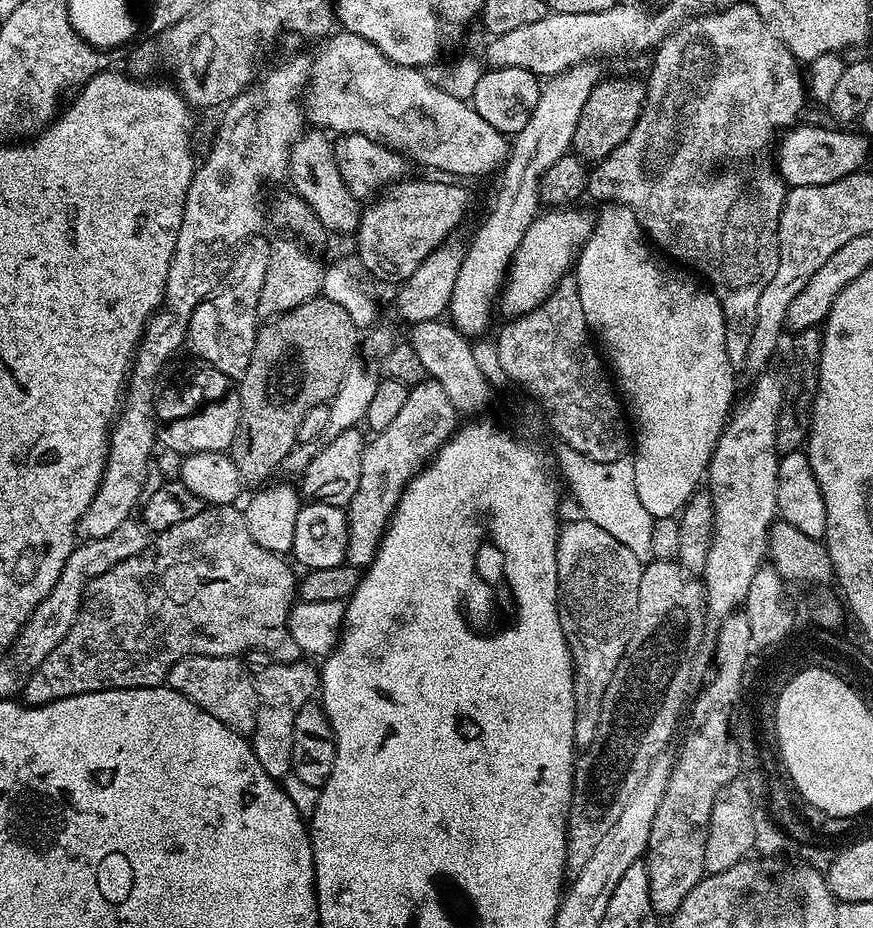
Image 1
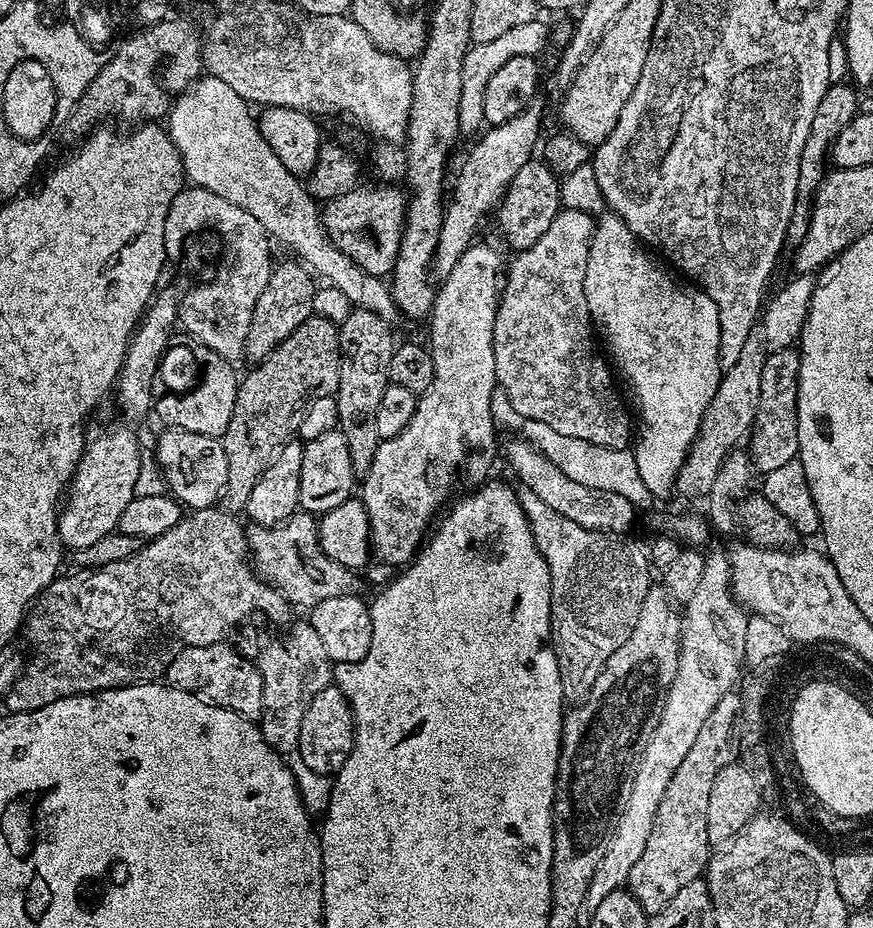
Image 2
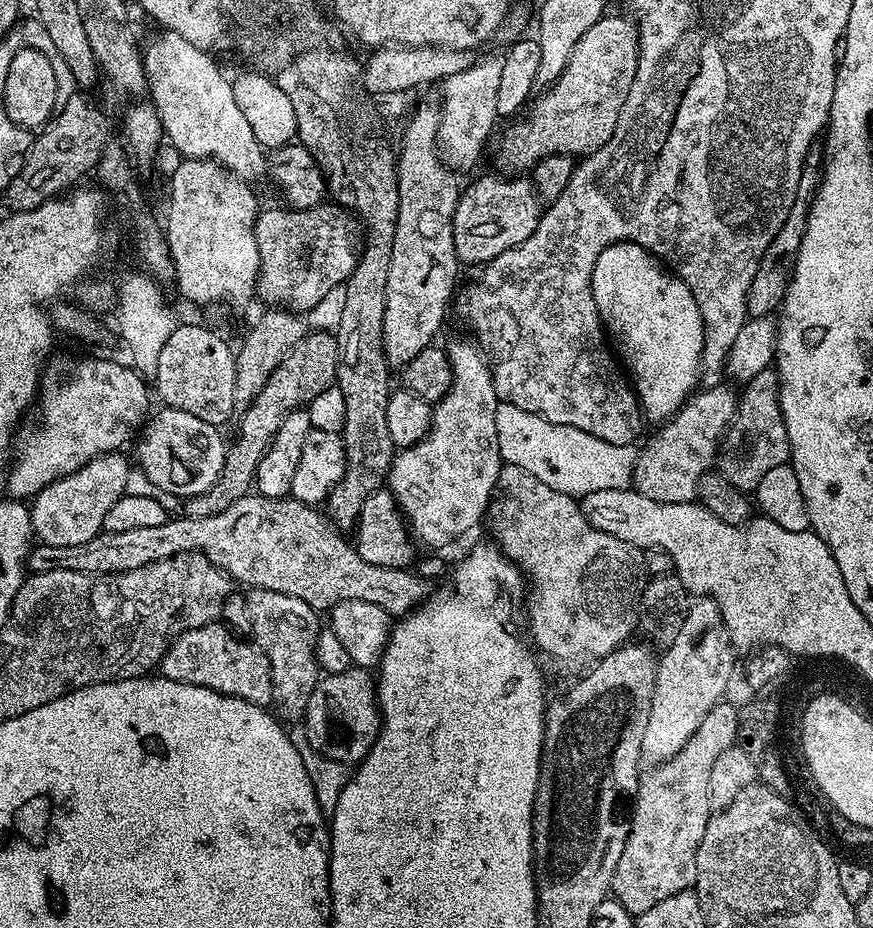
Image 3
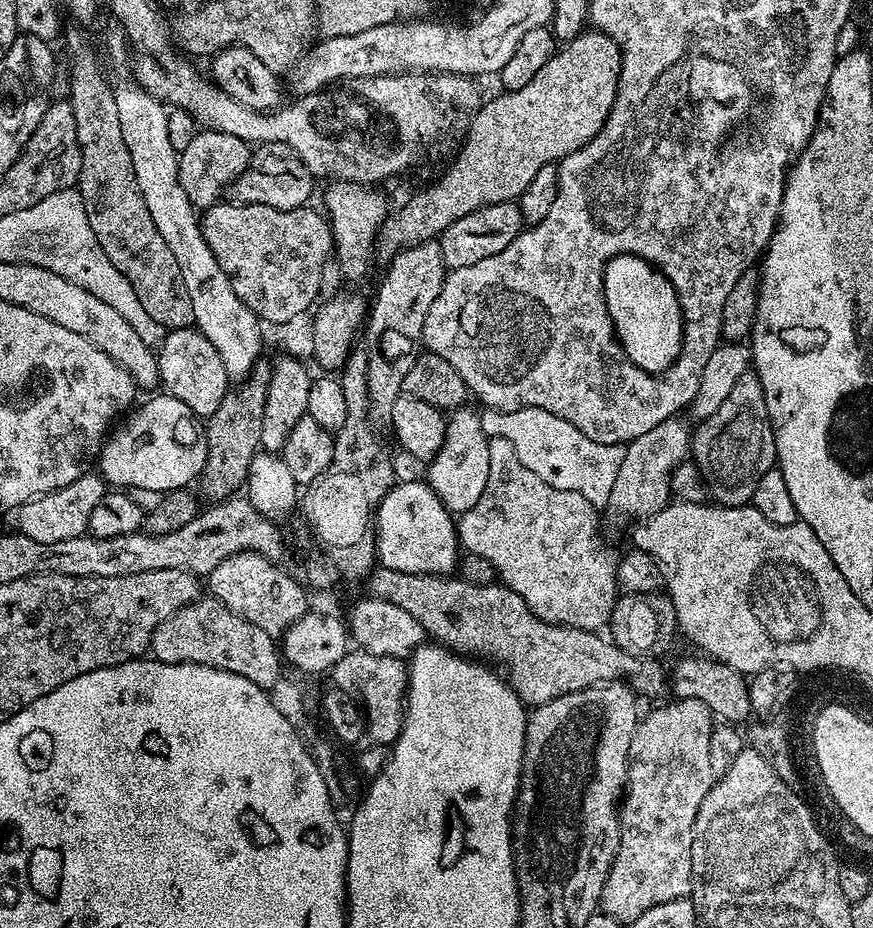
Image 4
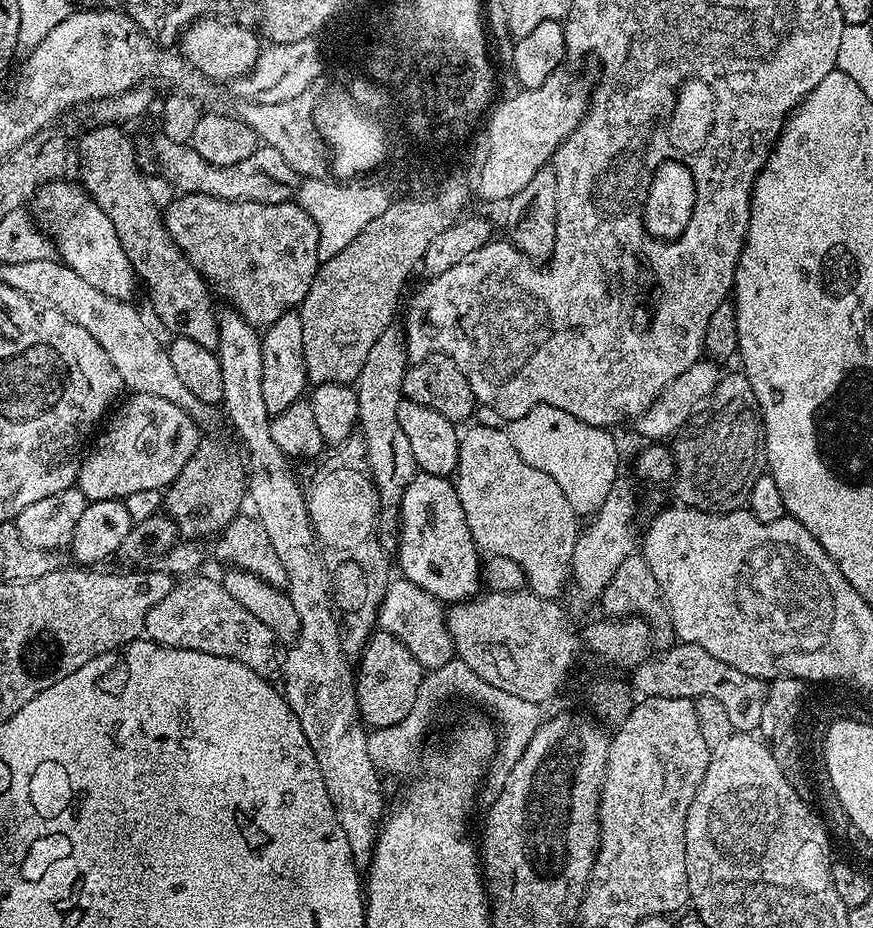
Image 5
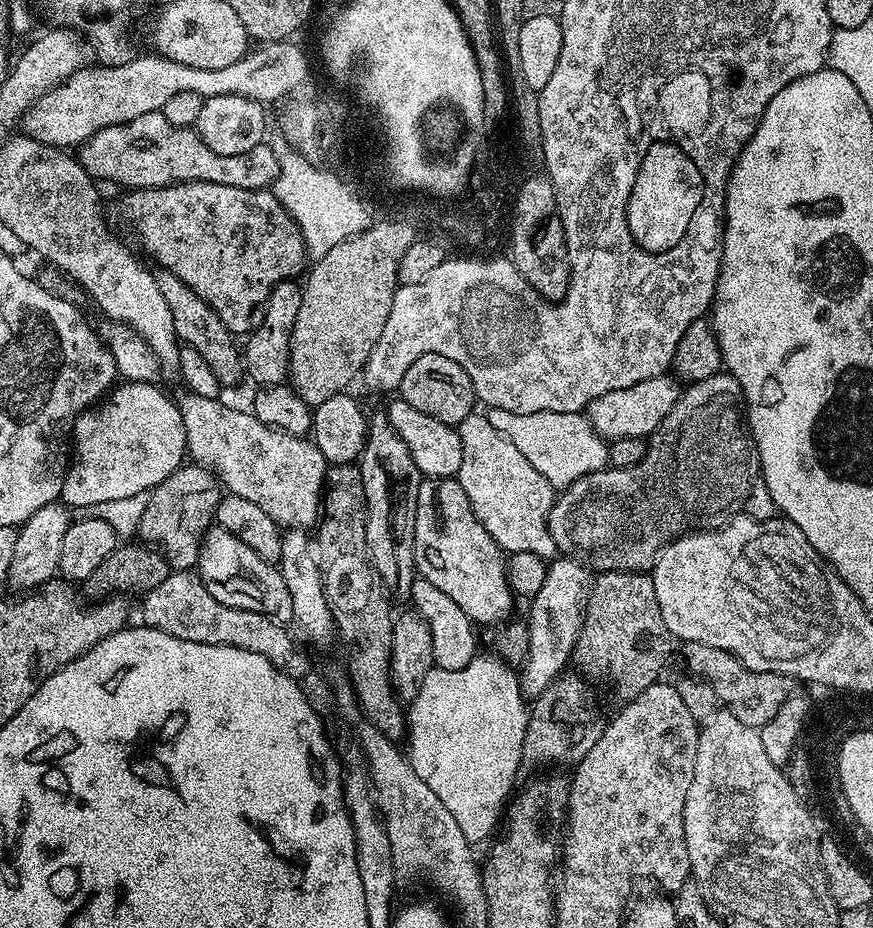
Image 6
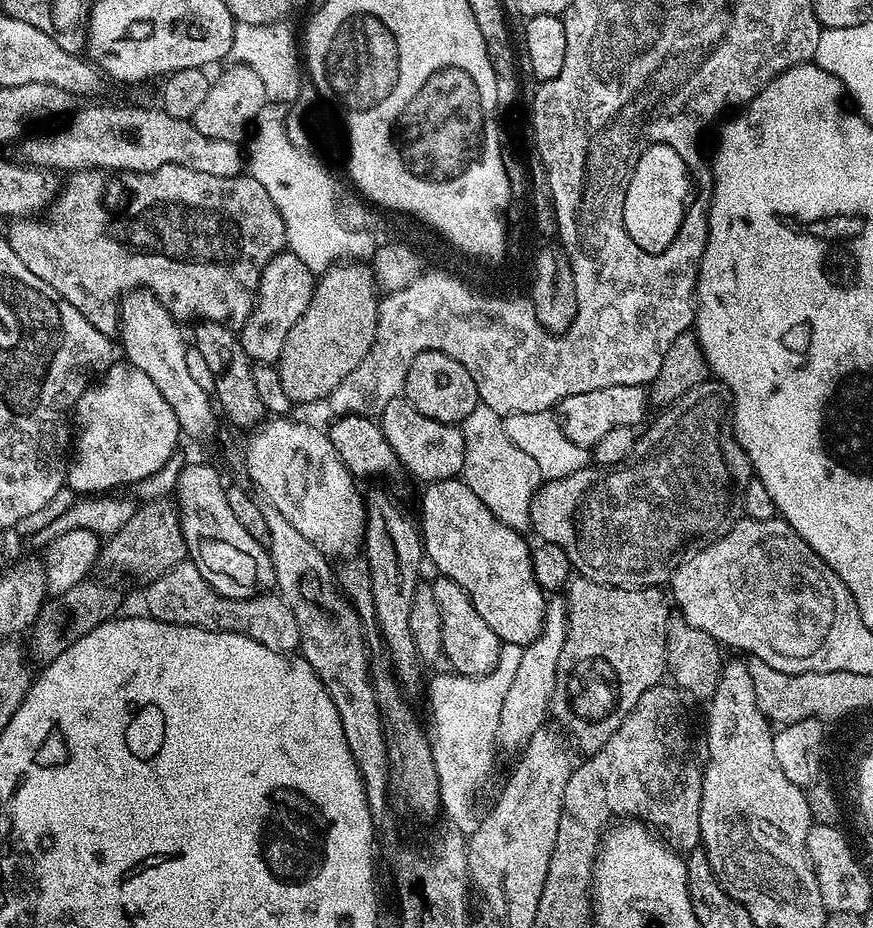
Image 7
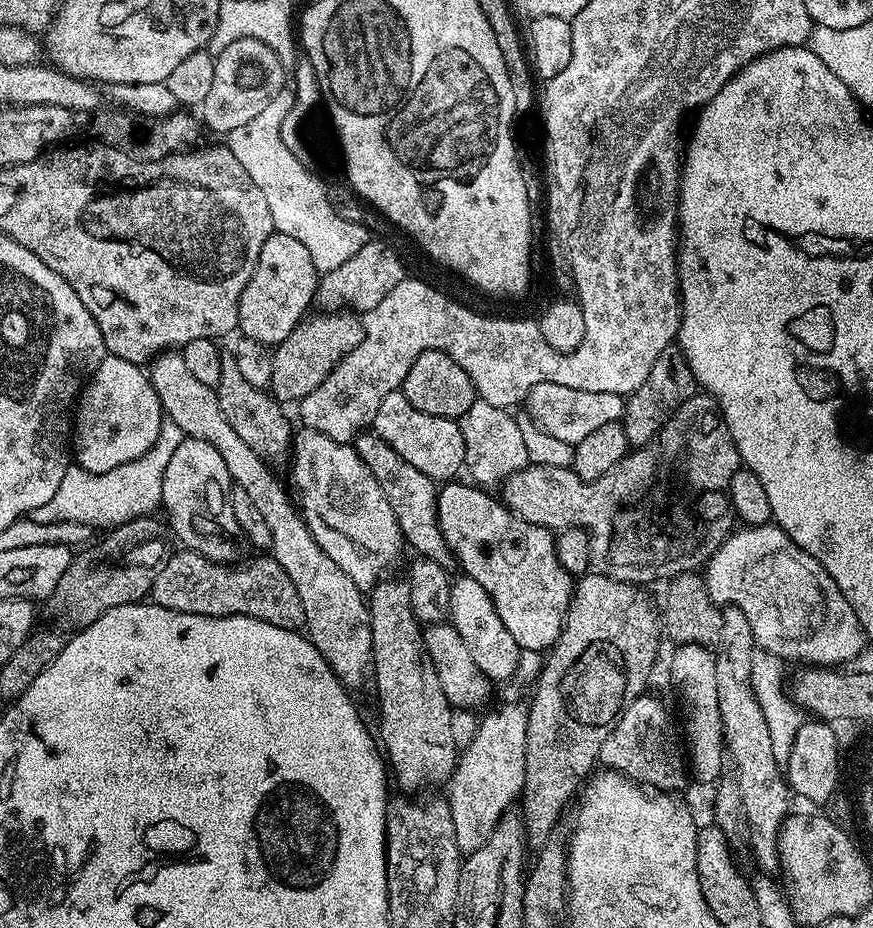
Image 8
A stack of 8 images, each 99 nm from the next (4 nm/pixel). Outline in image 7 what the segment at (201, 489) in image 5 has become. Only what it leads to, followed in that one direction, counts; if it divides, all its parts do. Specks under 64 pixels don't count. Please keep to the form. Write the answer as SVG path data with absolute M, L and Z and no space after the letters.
M165 498L141 503L137 507L134 518L130 518L130 522L126 522L126 526L118 530L118 534L109 536L103 541L98 564L101 569L104 567L108 572L121 572L122 575L129 576L132 580L151 582L157 580L162 574L166 574L174 566L185 563L187 554L188 547L180 529L179 507L175 499Z

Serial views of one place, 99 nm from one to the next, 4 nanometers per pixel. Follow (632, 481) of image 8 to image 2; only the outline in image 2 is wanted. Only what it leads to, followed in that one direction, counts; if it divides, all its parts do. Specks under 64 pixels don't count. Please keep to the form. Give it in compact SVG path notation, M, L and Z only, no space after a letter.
M795 347L777 352L768 352L762 366L762 394L758 394L758 414L752 426L750 455L757 473L763 474L781 468L782 465L797 459L800 455L798 446L798 378L800 377L800 353Z

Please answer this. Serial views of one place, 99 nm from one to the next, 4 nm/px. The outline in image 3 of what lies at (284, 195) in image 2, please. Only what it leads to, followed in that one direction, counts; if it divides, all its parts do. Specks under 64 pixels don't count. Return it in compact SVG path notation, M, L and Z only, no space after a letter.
M167 30L157 31L157 36L142 48L144 57L144 73L148 79L147 95L155 106L158 118L164 127L167 143L189 160L214 160L230 172L235 172L241 180L253 182L266 172L266 149L254 138L254 130L250 130L250 122L246 122L246 114L238 110L238 102L234 102L232 81L220 73L220 68L211 59L209 53L198 46L190 46L182 34L174 34Z

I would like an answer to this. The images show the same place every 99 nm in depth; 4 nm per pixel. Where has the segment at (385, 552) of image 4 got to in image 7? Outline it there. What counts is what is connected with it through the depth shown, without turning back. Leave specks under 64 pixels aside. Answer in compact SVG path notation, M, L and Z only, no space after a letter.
M463 479L455 480L436 480L433 484L427 485L423 489L424 497L420 500L420 516L418 512L418 527L422 533L422 543L424 545L424 554L427 563L432 563L439 575L450 578L454 582L458 582L458 586L462 586L465 594L474 602L474 610L478 610L478 614L486 621L486 626L490 626L490 630L494 630L494 634L498 634L498 638L505 644L528 644L540 632L542 618L544 617L544 605L546 603L546 592L540 588L535 580L534 570L532 569L532 553L530 544L523 540L521 533L517 529L510 528L503 524L498 518L494 518L494 514L486 505L478 498L478 494L474 494L474 490L470 490L470 486L464 484Z

